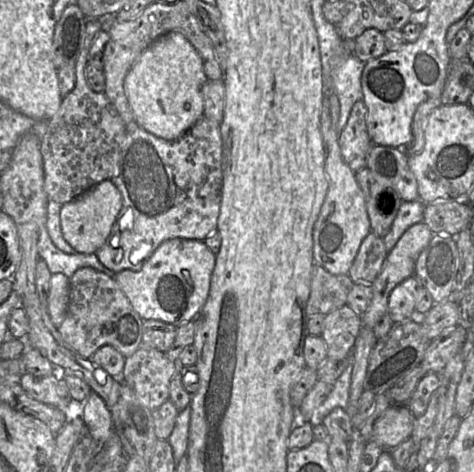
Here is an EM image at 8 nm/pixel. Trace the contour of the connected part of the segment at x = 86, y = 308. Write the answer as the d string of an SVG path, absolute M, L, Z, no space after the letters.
M82 267L70 277L69 304L57 329L62 340L83 358L90 359L104 345L114 347L126 358L142 343L143 319L135 312L114 278L93 268Z

